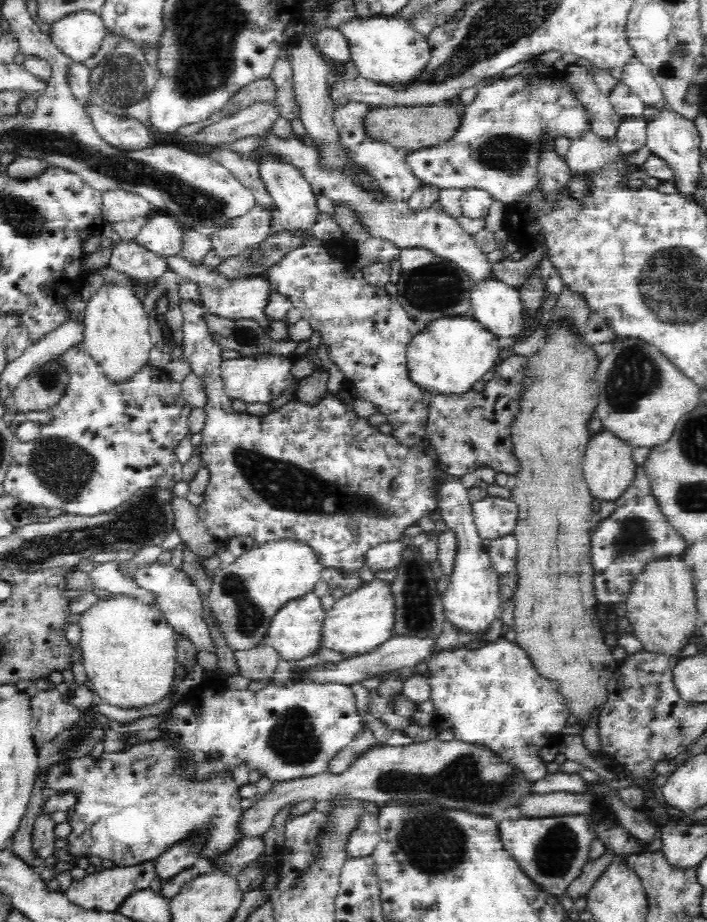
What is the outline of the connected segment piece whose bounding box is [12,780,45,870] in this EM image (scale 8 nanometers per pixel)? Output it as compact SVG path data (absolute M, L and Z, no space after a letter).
M36 780L28 810L26 815L24 815L20 826L16 830L12 848L12 853L16 858L22 860L26 866L30 867L32 870L36 870L36 868L40 868L42 864L45 864L45 859L41 858L40 854L34 851L34 845L32 845L31 839L31 836L33 835L34 817L39 811L39 802L41 801L41 798L39 782Z

